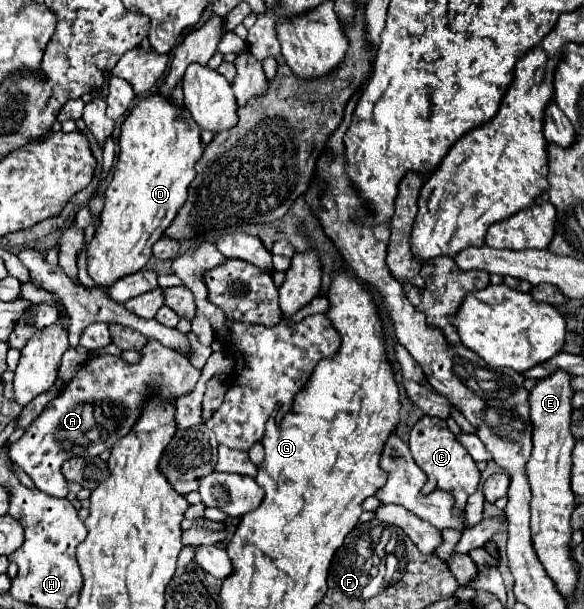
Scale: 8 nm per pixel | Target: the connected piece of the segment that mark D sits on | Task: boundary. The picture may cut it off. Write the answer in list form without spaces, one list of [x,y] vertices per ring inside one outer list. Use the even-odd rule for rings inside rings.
[[[159,95],[141,99],[125,119],[119,135],[119,153],[113,167],[113,177],[103,193],[105,205],[101,221],[87,245],[87,273],[97,287],[107,289],[117,279],[141,271],[153,257],[153,243],[163,237],[163,231],[171,225],[171,221],[183,207],[187,199],[187,187],[195,179],[195,163],[203,155],[199,131],[201,129],[195,125],[195,121],[185,117],[183,109],[177,109],[169,99],[163,99]]]

